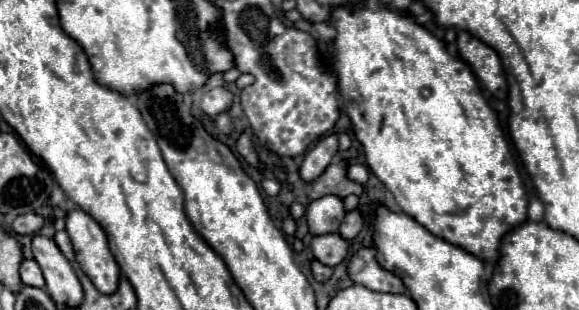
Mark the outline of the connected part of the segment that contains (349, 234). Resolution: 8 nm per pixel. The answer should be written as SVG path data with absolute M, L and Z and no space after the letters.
M352 210L352 212L346 214L344 222L340 224L338 234L340 234L344 240L354 240L360 230L362 230L362 214L360 214L360 210Z

